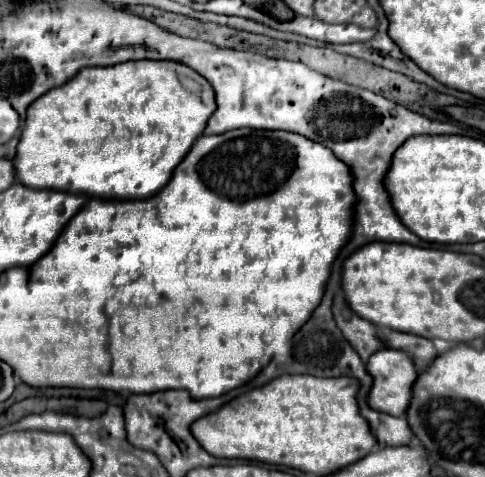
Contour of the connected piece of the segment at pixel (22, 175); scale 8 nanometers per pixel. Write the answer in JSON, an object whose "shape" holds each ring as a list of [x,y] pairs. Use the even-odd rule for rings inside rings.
{"shape":[[[134,60],[124,64],[114,64],[108,68],[82,68],[74,78],[70,78],[64,86],[58,86],[44,96],[40,96],[36,102],[30,104],[28,116],[26,116],[26,128],[20,136],[18,152],[16,152],[16,178],[30,188],[52,188],[62,192],[74,192],[74,194],[86,194],[86,196],[106,196],[106,198],[144,198],[152,196],[152,192],[160,192],[164,184],[172,178],[172,172],[180,160],[184,160],[184,154],[188,154],[188,148],[196,142],[196,138],[204,132],[208,118],[216,110],[216,94],[214,88],[208,84],[204,76],[194,72],[192,68],[172,62],[172,60]]]}

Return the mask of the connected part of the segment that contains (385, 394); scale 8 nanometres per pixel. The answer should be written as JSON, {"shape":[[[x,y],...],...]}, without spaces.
{"shape":[[[384,348],[370,356],[366,368],[374,378],[370,406],[390,416],[402,416],[412,402],[414,380],[418,380],[416,366],[408,360],[408,354]]]}

